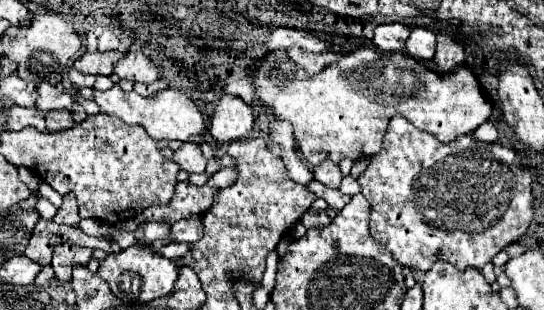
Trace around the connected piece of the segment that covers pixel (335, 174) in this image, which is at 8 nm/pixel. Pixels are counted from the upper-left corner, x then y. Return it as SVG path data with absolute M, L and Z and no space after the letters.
M324 159L316 169L314 169L314 179L324 183L330 189L338 189L340 181L342 181L342 173L340 167L334 165L330 159Z

